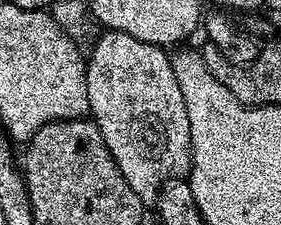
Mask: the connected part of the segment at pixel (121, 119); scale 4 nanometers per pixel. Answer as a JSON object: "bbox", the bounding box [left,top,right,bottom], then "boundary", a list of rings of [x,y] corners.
{"bbox":[86,29,191,203],"boundary":[[[116,29],[100,34],[91,49],[91,57],[89,53],[86,58],[87,108],[125,183],[133,187],[143,202],[151,203],[158,195],[160,185],[168,179],[186,178],[191,171],[191,132],[185,99],[181,99],[183,87],[177,83],[177,75],[173,75],[171,59],[164,46],[133,39],[133,35]]]}

